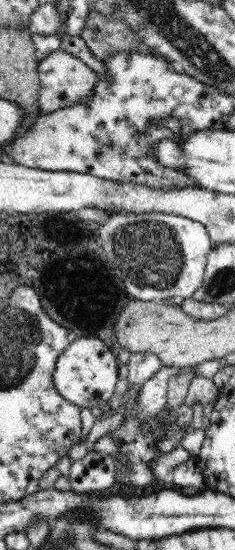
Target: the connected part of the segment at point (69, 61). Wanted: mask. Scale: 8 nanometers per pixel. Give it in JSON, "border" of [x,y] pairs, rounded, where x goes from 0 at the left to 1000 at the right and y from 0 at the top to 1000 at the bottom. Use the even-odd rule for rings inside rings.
{"border":[[[281,91],[230,93],[166,111],[166,180],[179,207],[209,207],[277,195],[362,189],[391,175],[409,153],[421,149],[409,133],[345,107]]]}

